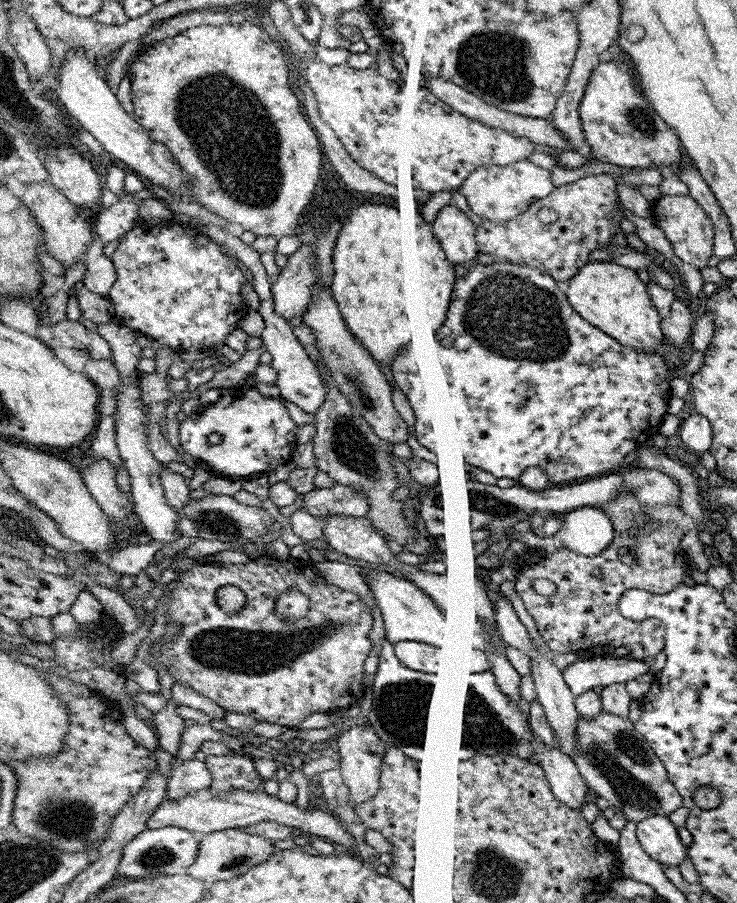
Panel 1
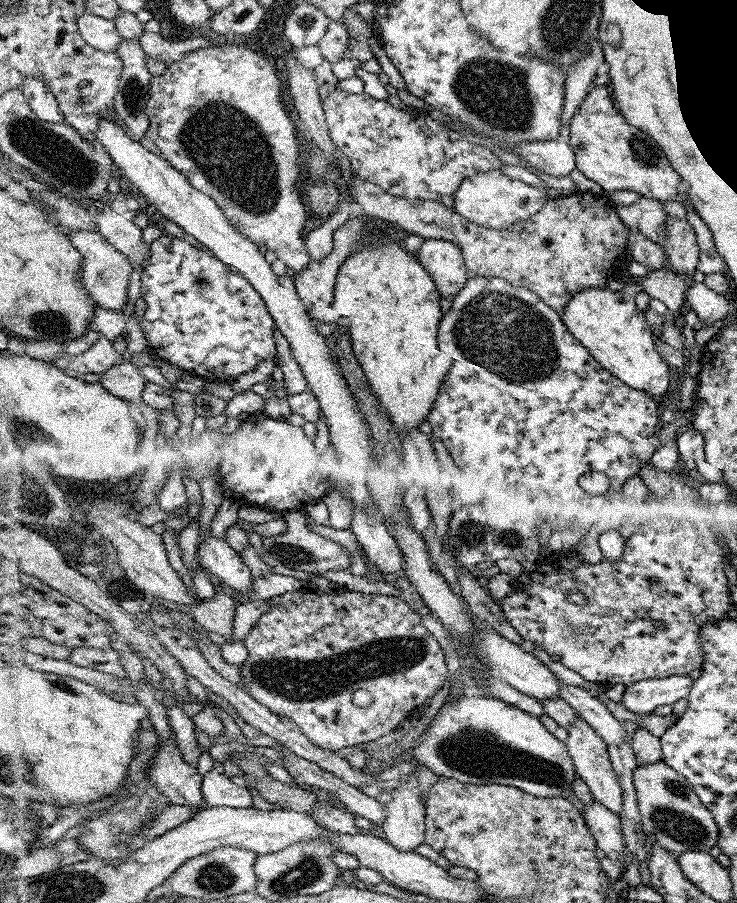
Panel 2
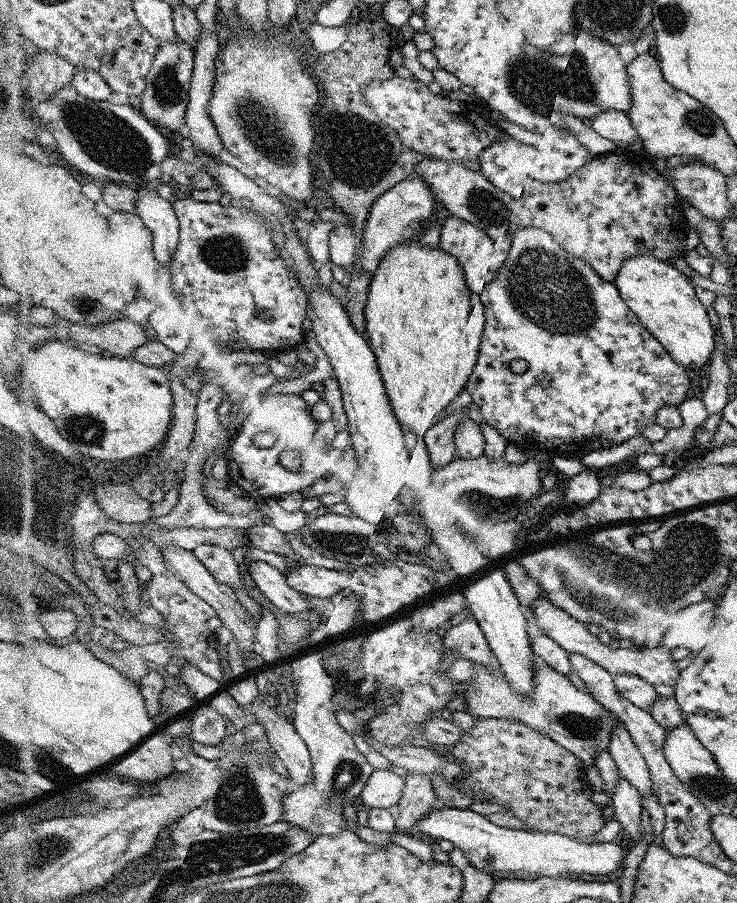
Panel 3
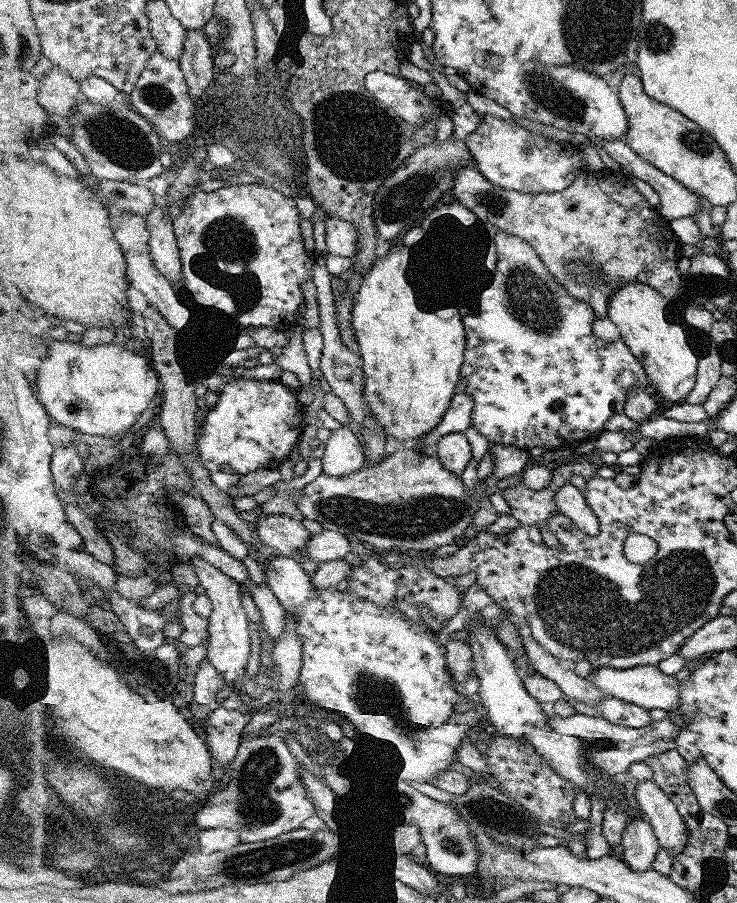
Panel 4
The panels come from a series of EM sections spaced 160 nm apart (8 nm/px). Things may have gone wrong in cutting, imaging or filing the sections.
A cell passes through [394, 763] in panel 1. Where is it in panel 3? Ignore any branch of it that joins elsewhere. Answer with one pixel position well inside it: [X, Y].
[537, 780]

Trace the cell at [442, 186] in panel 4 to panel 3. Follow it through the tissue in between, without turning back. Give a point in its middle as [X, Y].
[405, 210]

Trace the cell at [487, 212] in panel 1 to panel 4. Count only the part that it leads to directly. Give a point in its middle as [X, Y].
[510, 158]

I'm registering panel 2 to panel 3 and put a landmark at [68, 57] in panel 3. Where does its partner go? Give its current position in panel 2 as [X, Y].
[28, 91]

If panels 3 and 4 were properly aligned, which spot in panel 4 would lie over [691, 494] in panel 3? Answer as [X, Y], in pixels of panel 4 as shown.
[673, 497]

